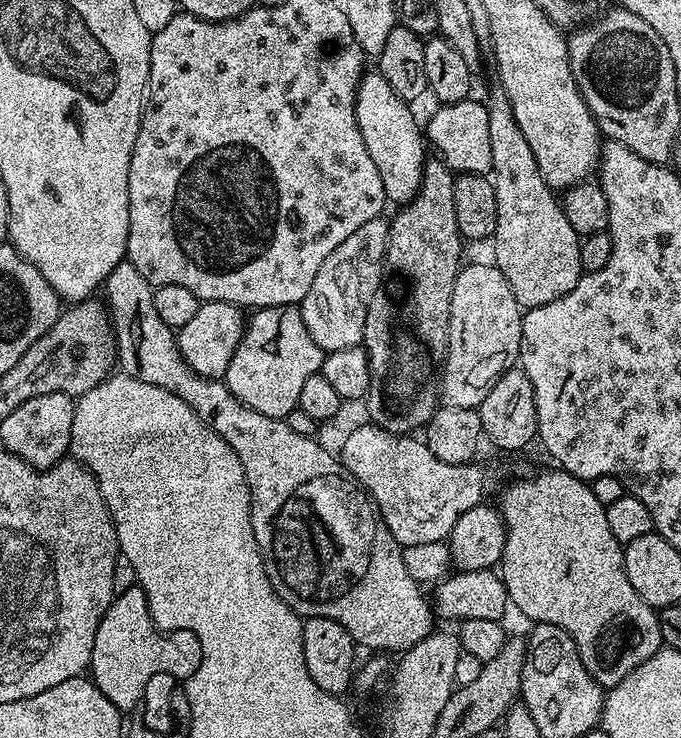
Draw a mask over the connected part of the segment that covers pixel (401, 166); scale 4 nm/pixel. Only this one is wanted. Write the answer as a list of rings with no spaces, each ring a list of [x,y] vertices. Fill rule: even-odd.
[[[379,70],[365,71],[360,77],[360,85],[356,91],[356,117],[358,130],[362,134],[362,142],[366,142],[378,175],[382,177],[385,197],[396,206],[410,203],[420,189],[420,179],[426,159],[426,136],[422,124],[416,121],[411,112],[409,101],[398,98],[386,78],[382,78]]]

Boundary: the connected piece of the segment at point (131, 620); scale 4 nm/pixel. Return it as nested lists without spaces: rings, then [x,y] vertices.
[[[135,586],[125,592],[117,592],[102,622],[98,622],[98,634],[94,634],[90,679],[98,686],[98,690],[102,690],[102,694],[106,694],[106,698],[110,698],[110,702],[114,702],[114,706],[119,708],[121,713],[128,714],[132,707],[135,709],[141,703],[146,684],[154,674],[166,671],[176,676],[177,681],[187,681],[188,677],[194,674],[194,670],[198,670],[203,657],[200,640],[193,632],[165,634],[156,627],[148,609],[146,594],[139,586]]]

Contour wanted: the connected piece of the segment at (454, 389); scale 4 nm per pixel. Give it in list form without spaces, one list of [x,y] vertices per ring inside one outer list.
[[[465,263],[456,275],[454,294],[450,298],[450,318],[448,319],[448,352],[444,355],[444,363],[440,377],[440,404],[445,408],[479,409],[486,398],[488,387],[520,359],[520,343],[522,342],[522,322],[524,312],[514,298],[514,290],[510,290],[510,282],[498,270],[495,263]]]

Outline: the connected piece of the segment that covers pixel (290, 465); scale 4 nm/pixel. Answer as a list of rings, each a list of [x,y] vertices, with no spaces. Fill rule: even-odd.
[[[125,262],[118,265],[108,275],[107,280],[104,281],[102,285],[103,292],[105,296],[103,296],[103,299],[106,301],[106,307],[112,321],[112,330],[116,333],[116,359],[119,371],[125,376],[132,376],[135,380],[165,388],[173,396],[182,398],[182,402],[186,402],[186,406],[190,406],[190,410],[194,410],[194,414],[198,414],[198,418],[202,418],[204,424],[211,424],[212,429],[228,443],[230,450],[234,450],[234,454],[238,454],[238,462],[242,462],[242,470],[246,474],[246,482],[252,495],[254,538],[258,542],[260,553],[264,559],[264,569],[278,594],[278,598],[282,598],[282,602],[286,602],[286,606],[290,606],[290,610],[297,612],[301,618],[317,616],[318,618],[334,618],[334,622],[342,622],[342,626],[346,626],[346,630],[361,649],[372,648],[368,650],[375,650],[380,654],[389,654],[388,652],[403,654],[418,642],[422,642],[422,638],[429,636],[434,630],[434,624],[432,624],[432,620],[434,621],[433,609],[430,607],[429,601],[427,604],[424,601],[423,594],[420,593],[423,592],[421,584],[414,582],[414,578],[410,578],[410,573],[406,571],[402,545],[396,541],[394,534],[390,534],[390,530],[380,519],[380,513],[377,512],[375,504],[372,503],[371,496],[360,487],[360,483],[354,478],[354,474],[350,474],[350,470],[346,470],[337,457],[335,460],[319,444],[319,439],[303,436],[302,434],[294,434],[294,430],[290,430],[287,419],[275,420],[274,418],[266,418],[266,414],[258,414],[258,410],[250,410],[250,406],[246,406],[241,400],[234,398],[234,394],[228,389],[223,379],[198,375],[185,362],[183,354],[180,353],[180,348],[176,345],[177,333],[170,326],[166,326],[166,322],[162,322],[162,318],[158,318],[158,310],[154,310],[153,285],[148,284],[146,278],[142,278],[142,274],[138,274],[138,270],[132,264]]]

